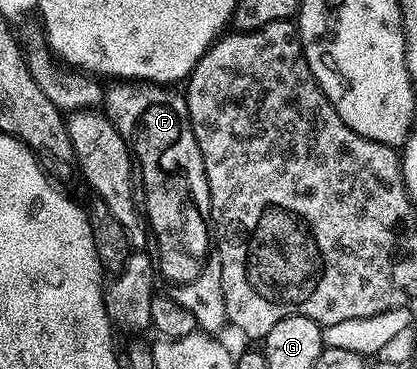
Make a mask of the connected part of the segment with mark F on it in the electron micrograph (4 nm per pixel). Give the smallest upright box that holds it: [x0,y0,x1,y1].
[103,83,227,335]

